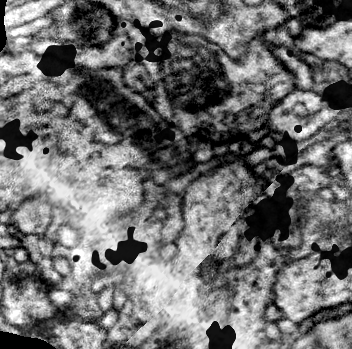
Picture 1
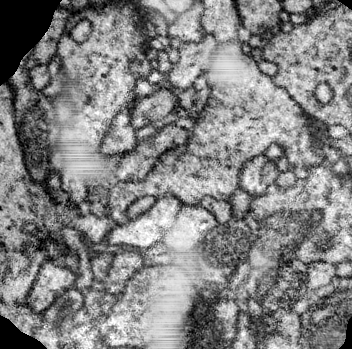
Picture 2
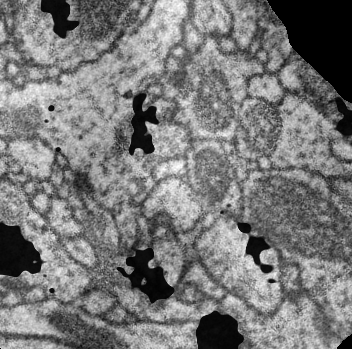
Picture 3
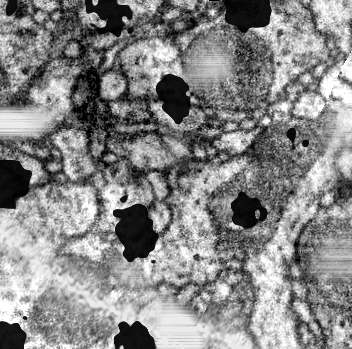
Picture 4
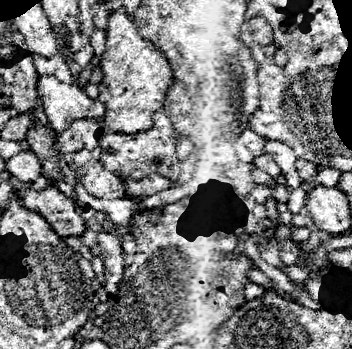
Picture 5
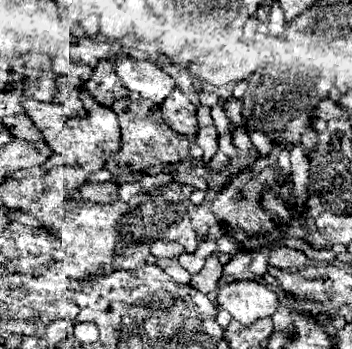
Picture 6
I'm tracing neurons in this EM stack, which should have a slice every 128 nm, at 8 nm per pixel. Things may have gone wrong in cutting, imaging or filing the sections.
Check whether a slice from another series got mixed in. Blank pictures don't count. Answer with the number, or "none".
1

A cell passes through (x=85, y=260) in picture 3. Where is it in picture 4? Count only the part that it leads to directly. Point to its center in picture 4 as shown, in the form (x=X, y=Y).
(x=136, y=112)

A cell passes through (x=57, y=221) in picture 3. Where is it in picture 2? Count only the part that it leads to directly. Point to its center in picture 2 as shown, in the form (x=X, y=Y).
(x=162, y=102)

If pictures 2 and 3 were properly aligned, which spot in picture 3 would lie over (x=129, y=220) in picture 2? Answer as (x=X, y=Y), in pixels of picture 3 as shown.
(x=158, y=250)

